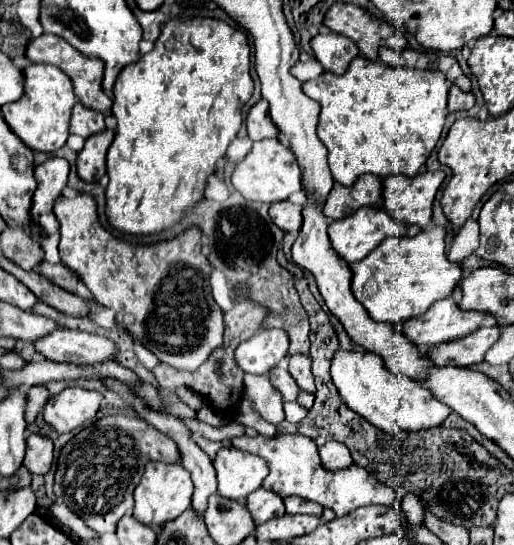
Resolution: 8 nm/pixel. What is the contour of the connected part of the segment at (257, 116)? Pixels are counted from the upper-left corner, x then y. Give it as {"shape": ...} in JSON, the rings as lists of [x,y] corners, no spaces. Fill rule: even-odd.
{"shape":[[[260,100],[256,102],[250,110],[248,110],[248,118],[246,118],[246,126],[248,126],[248,136],[256,142],[262,138],[276,138],[278,130],[274,126],[274,122],[268,116],[268,102]]]}

